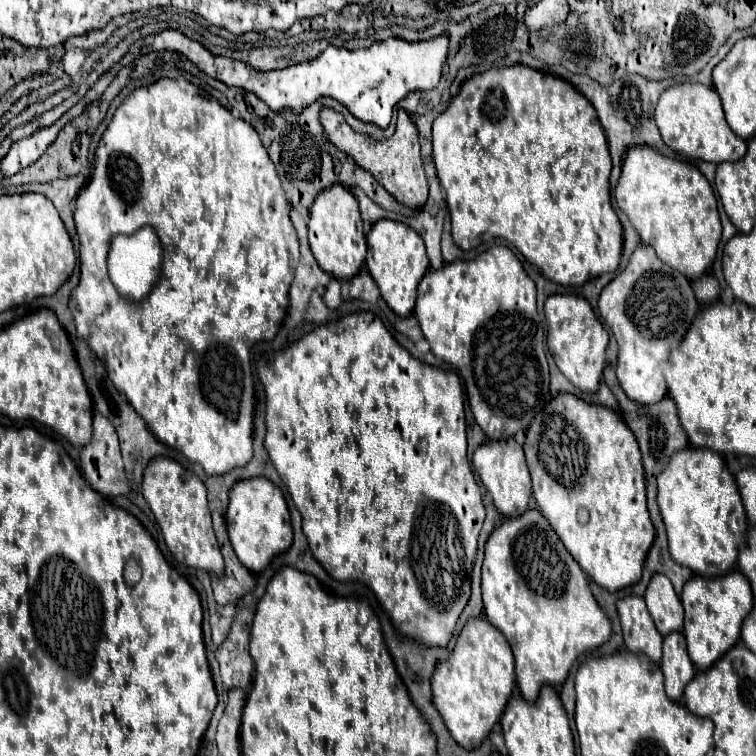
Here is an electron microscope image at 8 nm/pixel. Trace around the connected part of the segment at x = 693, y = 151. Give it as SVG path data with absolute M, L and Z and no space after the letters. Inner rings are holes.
M676 84L668 88L656 106L656 124L660 128L662 140L668 148L688 158L706 160L706 162L736 162L746 154L746 142L736 136L720 104L720 96L712 86L702 84Z

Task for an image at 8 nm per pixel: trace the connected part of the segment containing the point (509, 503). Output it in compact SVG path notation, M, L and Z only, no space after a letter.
M508 438L508 442L490 440L480 444L472 456L472 466L478 472L486 490L492 494L494 506L502 516L518 518L520 514L524 514L524 510L528 510L528 502L532 496L532 482L530 482L524 450L514 438Z

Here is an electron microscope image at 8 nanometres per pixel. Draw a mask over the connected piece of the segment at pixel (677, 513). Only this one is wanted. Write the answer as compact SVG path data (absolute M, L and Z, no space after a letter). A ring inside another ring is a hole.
M684 448L676 452L664 472L658 476L658 506L666 524L670 556L676 564L694 570L700 576L720 576L728 574L736 564L738 548L744 546L744 534L748 530L748 520L744 514L744 504L740 502L740 492L736 490L736 480L728 472L722 456L708 448Z

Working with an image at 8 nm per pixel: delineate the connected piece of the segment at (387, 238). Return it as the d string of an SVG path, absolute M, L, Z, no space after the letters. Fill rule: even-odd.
M392 220L376 222L370 230L370 234L366 236L366 240L368 240L366 264L382 292L382 298L398 316L410 316L414 312L416 286L420 284L420 278L430 270L424 242L410 226L404 226L400 222L392 222Z

